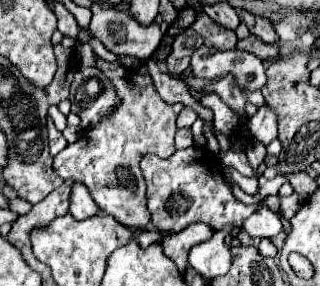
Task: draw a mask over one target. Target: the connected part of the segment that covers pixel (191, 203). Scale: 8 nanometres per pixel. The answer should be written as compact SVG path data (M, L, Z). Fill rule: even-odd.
M191 146L177 150L165 160L155 154L147 154L141 160L141 172L147 180L147 208L151 212L153 226L161 232L181 232L193 222L205 222L213 230L233 230L241 228L257 208L269 208L273 212L281 210L279 196L267 196L253 206L241 204L233 196L231 184L221 176L217 156L207 148Z

